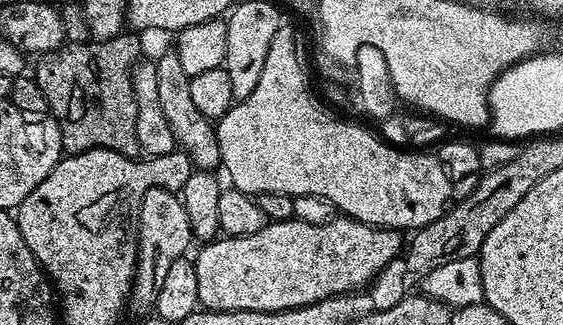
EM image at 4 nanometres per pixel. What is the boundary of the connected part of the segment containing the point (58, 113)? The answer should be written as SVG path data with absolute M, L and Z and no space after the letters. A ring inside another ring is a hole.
M122 34L110 40L99 40L87 44L71 44L66 42L62 44L61 47L55 49L54 52L44 53L44 55L38 59L41 61L37 64L35 79L39 82L39 90L43 90L43 98L47 98L47 106L49 107L48 115L52 116L53 119L57 121L57 125L61 131L61 147L66 153L79 153L89 151L92 148L110 148L121 155L129 157L137 158L142 155L142 150L139 146L139 138L135 138L135 94L133 93L133 81L131 79L131 69L138 57L142 55L140 52L140 42L133 36Z

